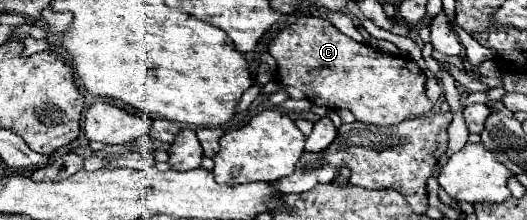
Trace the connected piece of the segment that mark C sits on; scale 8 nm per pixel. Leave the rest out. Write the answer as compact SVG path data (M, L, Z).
M298 17L270 43L268 53L278 63L276 81L282 87L296 87L312 103L328 109L350 109L362 123L396 125L434 107L424 93L426 75L410 67L410 59L358 43L322 17Z

